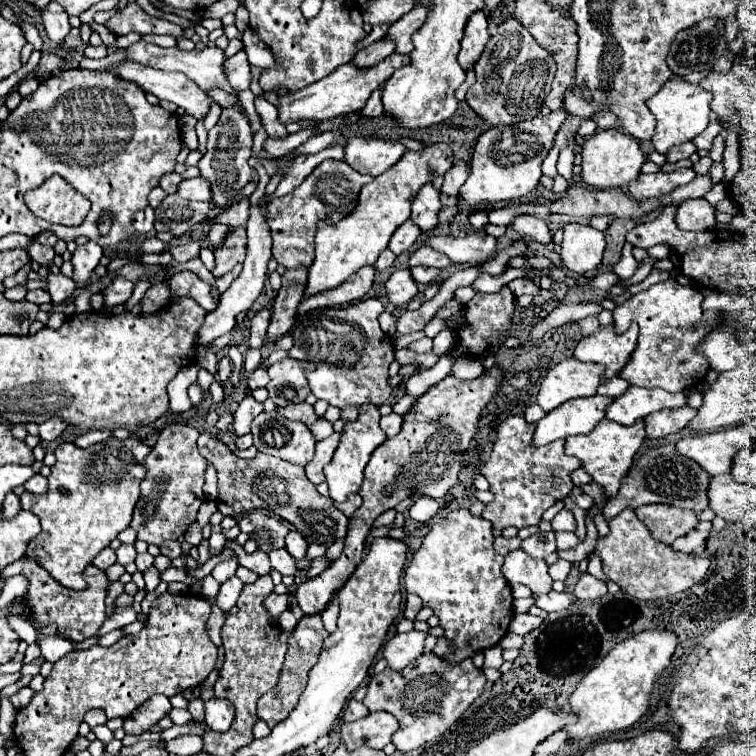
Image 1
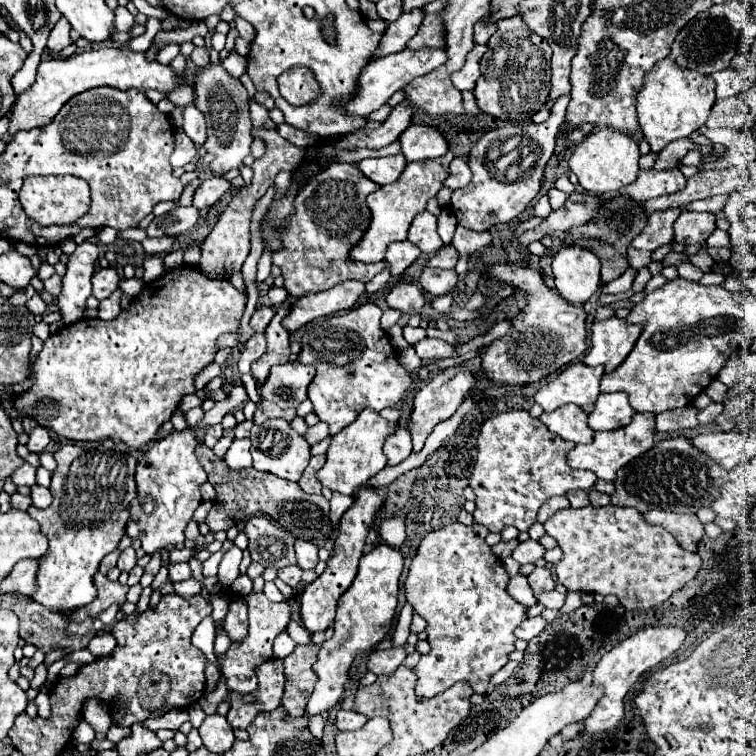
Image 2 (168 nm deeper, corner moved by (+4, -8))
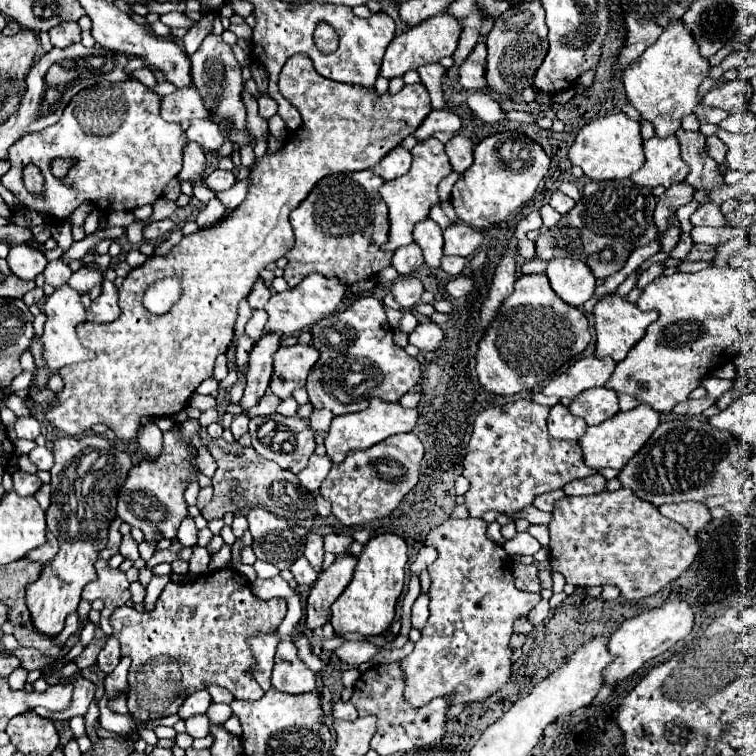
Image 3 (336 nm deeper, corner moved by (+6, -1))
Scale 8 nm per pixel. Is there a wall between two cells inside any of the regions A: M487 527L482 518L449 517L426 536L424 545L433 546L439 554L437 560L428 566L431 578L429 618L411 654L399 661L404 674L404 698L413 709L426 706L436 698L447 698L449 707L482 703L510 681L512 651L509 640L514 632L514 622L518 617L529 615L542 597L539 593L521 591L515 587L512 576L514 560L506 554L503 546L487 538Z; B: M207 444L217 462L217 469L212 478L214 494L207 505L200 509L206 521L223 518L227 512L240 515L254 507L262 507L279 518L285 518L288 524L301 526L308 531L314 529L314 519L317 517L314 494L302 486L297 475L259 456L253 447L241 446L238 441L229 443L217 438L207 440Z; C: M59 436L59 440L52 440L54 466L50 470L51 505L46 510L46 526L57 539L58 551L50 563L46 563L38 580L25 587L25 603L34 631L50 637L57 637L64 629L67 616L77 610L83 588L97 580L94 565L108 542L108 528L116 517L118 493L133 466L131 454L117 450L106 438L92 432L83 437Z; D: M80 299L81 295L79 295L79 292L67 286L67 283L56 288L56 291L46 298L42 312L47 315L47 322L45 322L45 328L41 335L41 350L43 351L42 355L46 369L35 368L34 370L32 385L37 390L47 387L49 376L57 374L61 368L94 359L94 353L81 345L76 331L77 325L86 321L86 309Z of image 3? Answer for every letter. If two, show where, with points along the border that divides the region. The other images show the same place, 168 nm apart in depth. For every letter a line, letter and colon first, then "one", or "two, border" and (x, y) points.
A: one
B: one
C: one
D: one

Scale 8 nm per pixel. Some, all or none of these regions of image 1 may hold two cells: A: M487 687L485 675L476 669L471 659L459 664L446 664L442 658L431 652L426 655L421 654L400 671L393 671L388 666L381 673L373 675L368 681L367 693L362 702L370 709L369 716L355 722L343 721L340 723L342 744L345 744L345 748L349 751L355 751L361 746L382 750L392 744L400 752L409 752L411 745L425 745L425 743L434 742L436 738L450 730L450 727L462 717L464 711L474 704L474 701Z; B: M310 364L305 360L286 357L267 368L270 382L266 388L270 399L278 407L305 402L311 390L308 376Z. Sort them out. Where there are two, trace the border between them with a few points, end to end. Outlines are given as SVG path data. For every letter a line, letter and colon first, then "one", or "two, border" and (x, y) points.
A: two, border (370, 712), (380, 709), (387, 710), (396, 718), (399, 726), (391, 737), (392, 743)
B: one

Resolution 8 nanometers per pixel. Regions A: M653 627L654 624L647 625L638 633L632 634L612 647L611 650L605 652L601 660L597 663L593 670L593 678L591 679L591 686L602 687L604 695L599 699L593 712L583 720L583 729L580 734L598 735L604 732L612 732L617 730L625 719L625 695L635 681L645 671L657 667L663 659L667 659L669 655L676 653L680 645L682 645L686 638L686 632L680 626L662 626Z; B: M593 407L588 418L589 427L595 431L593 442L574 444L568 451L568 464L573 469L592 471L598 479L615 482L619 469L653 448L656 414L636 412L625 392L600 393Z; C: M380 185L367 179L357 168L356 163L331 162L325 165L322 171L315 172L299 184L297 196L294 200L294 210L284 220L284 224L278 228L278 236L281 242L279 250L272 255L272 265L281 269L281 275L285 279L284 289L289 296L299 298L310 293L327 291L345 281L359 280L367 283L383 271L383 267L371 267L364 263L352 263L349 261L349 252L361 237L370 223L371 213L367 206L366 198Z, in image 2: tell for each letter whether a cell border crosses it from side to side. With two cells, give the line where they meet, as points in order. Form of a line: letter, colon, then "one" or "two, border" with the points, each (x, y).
A: one
B: two, border (636, 412), (625, 426), (595, 432)
C: one

